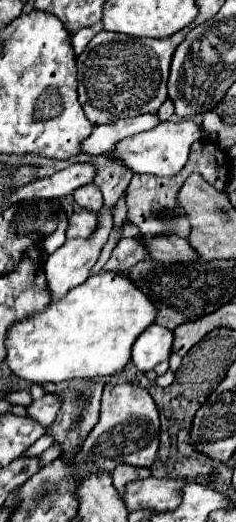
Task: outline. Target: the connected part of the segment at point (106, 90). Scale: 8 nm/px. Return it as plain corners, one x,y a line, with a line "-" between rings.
187,28
169,40
141,40
117,32
99,32
77,56
77,94
79,104
91,124
107,124
115,118
133,118
157,112
167,100
169,62
175,48
185,38

